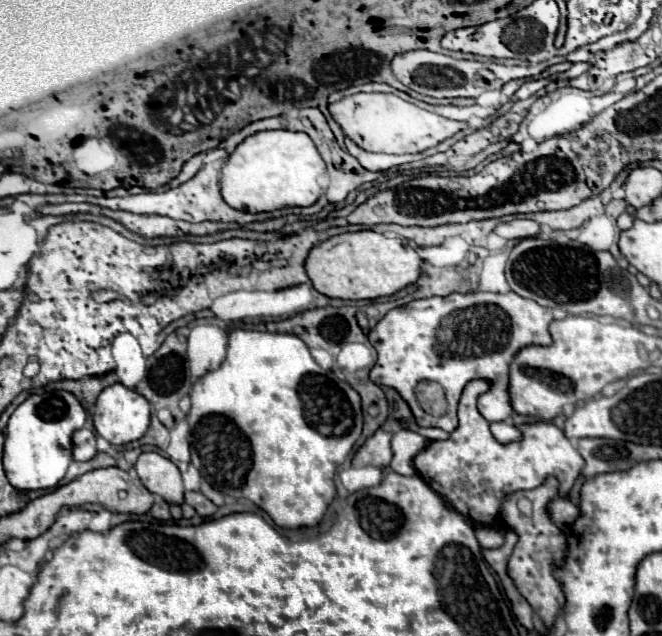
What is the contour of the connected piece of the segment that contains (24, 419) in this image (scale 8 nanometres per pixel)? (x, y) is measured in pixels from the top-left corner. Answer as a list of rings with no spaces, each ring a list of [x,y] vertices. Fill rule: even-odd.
[[[55,390],[33,394],[25,402],[21,402],[11,414],[5,430],[3,468],[11,486],[21,492],[57,488],[69,464],[73,462],[71,436],[75,430],[83,428],[83,424],[85,410],[71,392]]]

